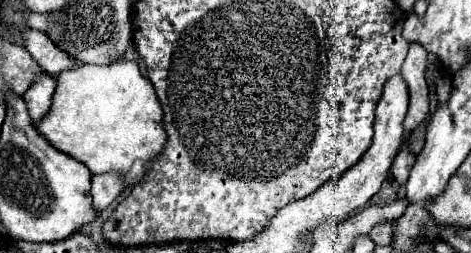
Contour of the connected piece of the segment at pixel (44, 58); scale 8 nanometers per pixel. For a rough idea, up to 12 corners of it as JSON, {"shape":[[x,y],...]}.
{"shape":[[26,28],[24,48],[48,74],[58,76],[66,66],[64,58],[44,32]]}

